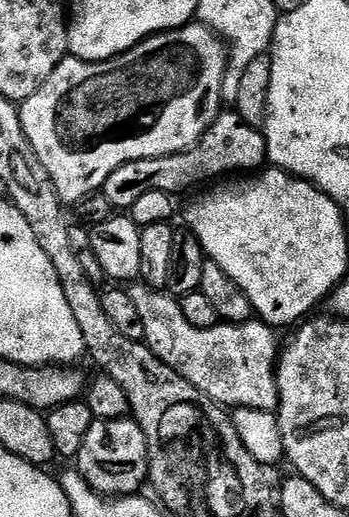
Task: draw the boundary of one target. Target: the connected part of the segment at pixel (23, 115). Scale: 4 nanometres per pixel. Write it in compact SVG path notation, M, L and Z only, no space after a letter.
M189 23L139 41L132 49L109 61L83 61L71 55L18 108L22 131L50 171L50 179L61 202L77 203L103 190L106 179L118 167L151 157L165 157L197 145L200 137L222 112L220 97L225 96L224 72L228 66L228 46L220 34L203 23Z

